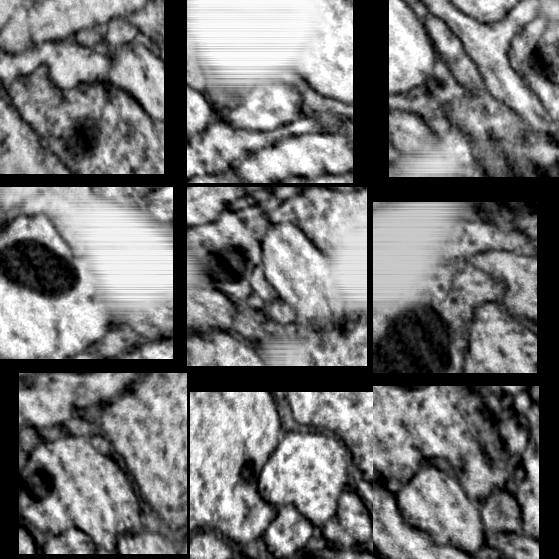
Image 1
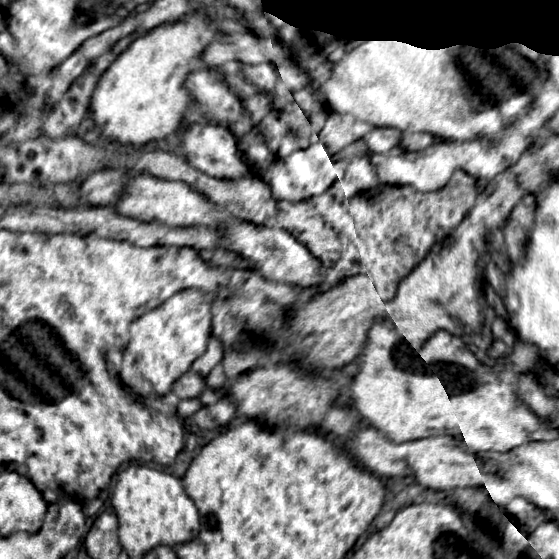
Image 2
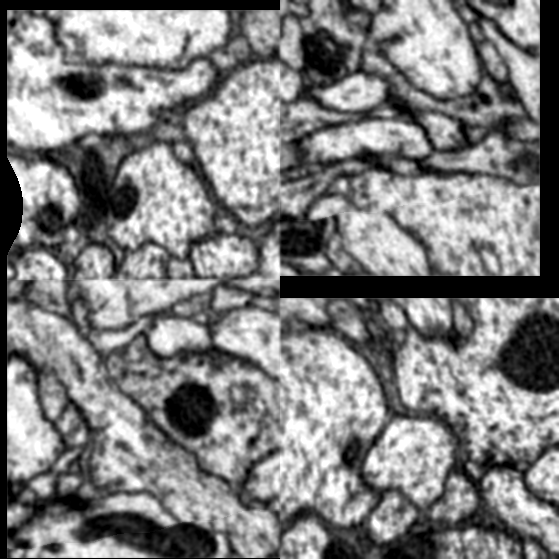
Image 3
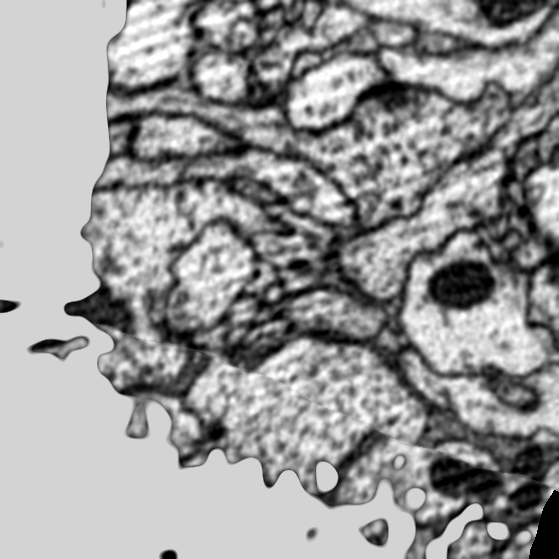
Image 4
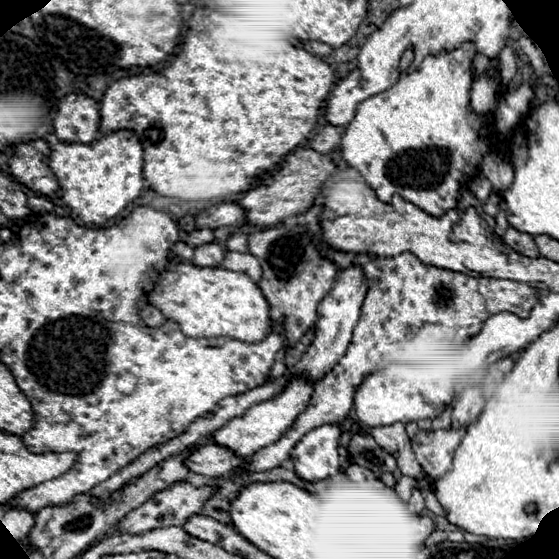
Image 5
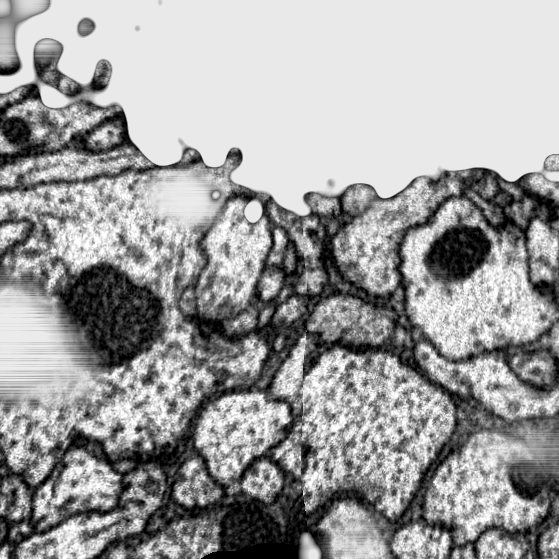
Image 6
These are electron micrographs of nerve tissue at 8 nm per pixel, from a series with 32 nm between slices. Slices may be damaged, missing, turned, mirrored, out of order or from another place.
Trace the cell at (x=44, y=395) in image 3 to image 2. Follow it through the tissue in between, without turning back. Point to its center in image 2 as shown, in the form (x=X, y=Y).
(x=516, y=230)

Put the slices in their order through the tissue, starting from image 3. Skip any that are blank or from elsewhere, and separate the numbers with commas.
3, 1, 5, 2, 4, 6

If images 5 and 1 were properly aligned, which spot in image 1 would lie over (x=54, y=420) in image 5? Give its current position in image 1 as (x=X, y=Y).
(x=467, y=299)

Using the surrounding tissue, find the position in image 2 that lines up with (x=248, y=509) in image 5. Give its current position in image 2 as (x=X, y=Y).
(x=117, y=118)

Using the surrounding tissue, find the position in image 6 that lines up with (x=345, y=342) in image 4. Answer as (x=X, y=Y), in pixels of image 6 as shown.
(x=371, y=349)

